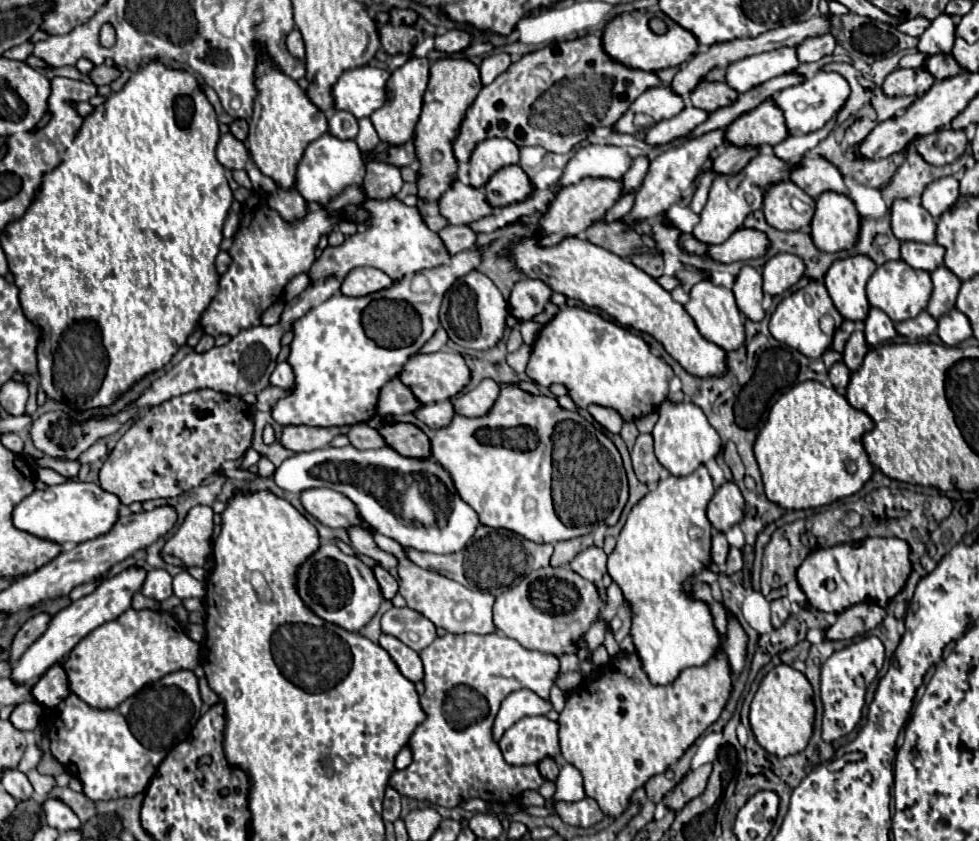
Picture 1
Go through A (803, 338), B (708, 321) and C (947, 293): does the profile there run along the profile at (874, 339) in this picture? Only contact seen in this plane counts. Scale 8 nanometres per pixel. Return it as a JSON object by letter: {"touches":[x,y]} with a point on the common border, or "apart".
{"A":"apart","B":"apart","C":"apart"}

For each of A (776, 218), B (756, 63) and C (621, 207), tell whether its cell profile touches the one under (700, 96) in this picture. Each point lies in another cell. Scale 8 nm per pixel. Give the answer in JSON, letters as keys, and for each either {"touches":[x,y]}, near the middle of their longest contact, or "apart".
{"A":"apart","B":{"touches":[731,87]},"C":"apart"}

